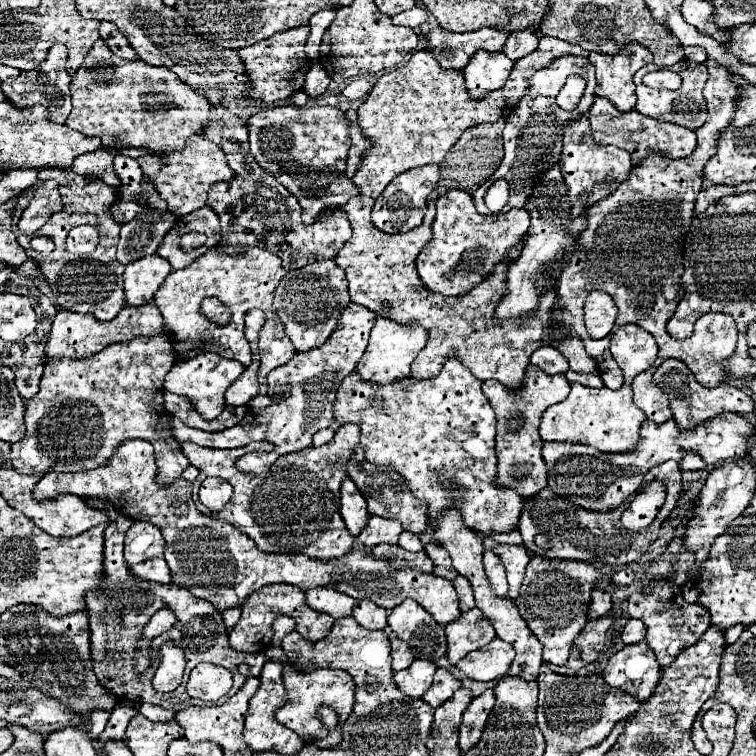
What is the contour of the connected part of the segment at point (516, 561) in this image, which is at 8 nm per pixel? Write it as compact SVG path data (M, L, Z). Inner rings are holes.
M497 545L493 549L495 555L501 557L505 569L507 569L507 581L509 581L509 597L517 599L521 595L521 583L525 577L525 567L529 563L529 553L525 547L515 545Z

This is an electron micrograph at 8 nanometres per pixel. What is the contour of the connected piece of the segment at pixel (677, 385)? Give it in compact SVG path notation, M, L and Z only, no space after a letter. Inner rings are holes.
M667 359L667 361L663 361L657 367L653 379L669 395L673 419L677 421L677 425L681 429L693 429L693 427L709 421L711 417L715 417L719 413L725 413L725 411L731 411L731 413L749 413L755 409L753 399L747 393L743 393L741 389L737 389L737 387L731 387L727 383L723 383L723 385L719 385L715 389L701 387L695 381L695 377L689 371L689 367L683 361L679 361L679 359Z

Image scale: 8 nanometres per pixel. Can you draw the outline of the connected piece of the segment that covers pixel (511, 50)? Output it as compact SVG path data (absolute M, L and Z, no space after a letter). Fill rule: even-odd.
M515 31L507 37L505 45L501 47L501 53L505 53L515 63L521 57L533 53L537 49L537 43L539 43L537 31Z

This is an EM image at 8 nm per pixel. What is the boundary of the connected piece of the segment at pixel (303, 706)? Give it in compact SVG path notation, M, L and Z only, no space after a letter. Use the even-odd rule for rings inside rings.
M269 647L267 661L283 663L283 683L285 683L285 689L289 695L289 705L285 705L277 711L277 721L283 723L285 727L289 727L291 731L295 731L307 744L314 744L320 748L335 747L341 741L341 725L349 717L353 701L355 701L355 683L353 683L353 679L349 679L349 673L337 671L337 669L315 669L311 673L301 673L289 663L289 659L281 647ZM319 707L329 707L337 713L339 727L335 731L327 731L323 727L323 723L317 717Z

